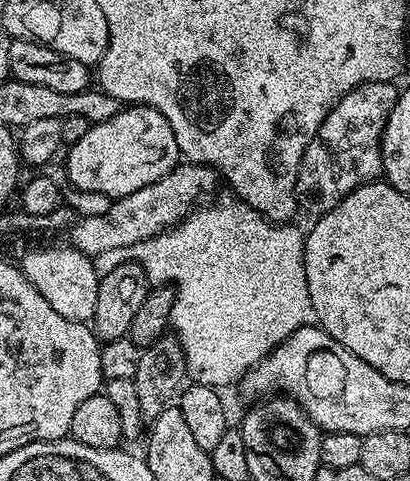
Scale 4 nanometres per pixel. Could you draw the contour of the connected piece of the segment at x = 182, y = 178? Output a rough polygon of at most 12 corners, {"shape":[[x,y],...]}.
{"shape":[[180,163],[157,183],[79,217],[69,243],[92,259],[178,225],[215,170]]}

